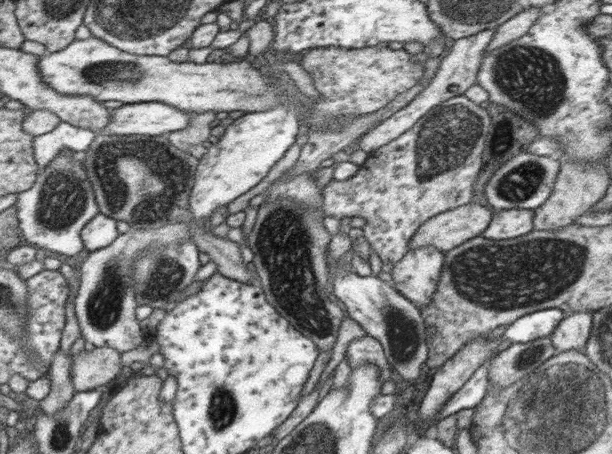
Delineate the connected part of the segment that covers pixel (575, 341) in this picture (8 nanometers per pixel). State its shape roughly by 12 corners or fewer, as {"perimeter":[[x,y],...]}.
{"perimeter":[[592,313],[567,314],[550,335],[555,352],[582,351]]}

